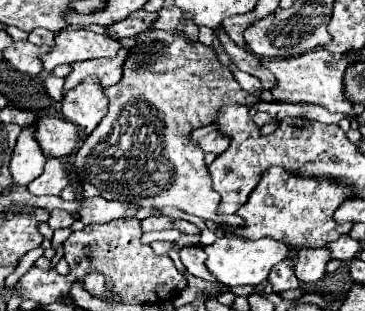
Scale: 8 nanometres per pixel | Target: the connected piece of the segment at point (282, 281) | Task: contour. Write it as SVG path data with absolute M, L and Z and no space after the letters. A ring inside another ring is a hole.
M283 260L283 264L277 264L269 276L269 282L273 284L273 292L281 294L285 290L299 288L299 280L295 272L289 268L289 260Z

